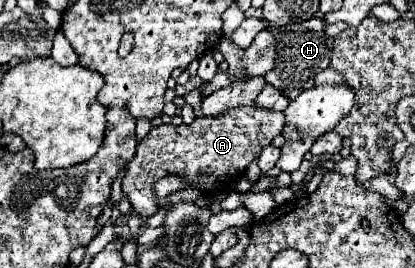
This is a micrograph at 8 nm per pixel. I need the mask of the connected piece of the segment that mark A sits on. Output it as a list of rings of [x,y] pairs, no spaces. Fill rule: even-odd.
[[[248,104],[234,108],[218,118],[196,118],[190,126],[162,124],[158,128],[152,128],[148,136],[138,144],[136,156],[128,162],[128,170],[122,180],[122,192],[130,200],[132,210],[142,218],[150,218],[158,212],[152,188],[154,182],[164,178],[166,174],[178,174],[190,188],[198,186],[202,188],[204,196],[214,198],[220,192],[232,190],[236,180],[244,176],[246,166],[254,162],[276,136],[282,134],[282,126],[282,112]]]

